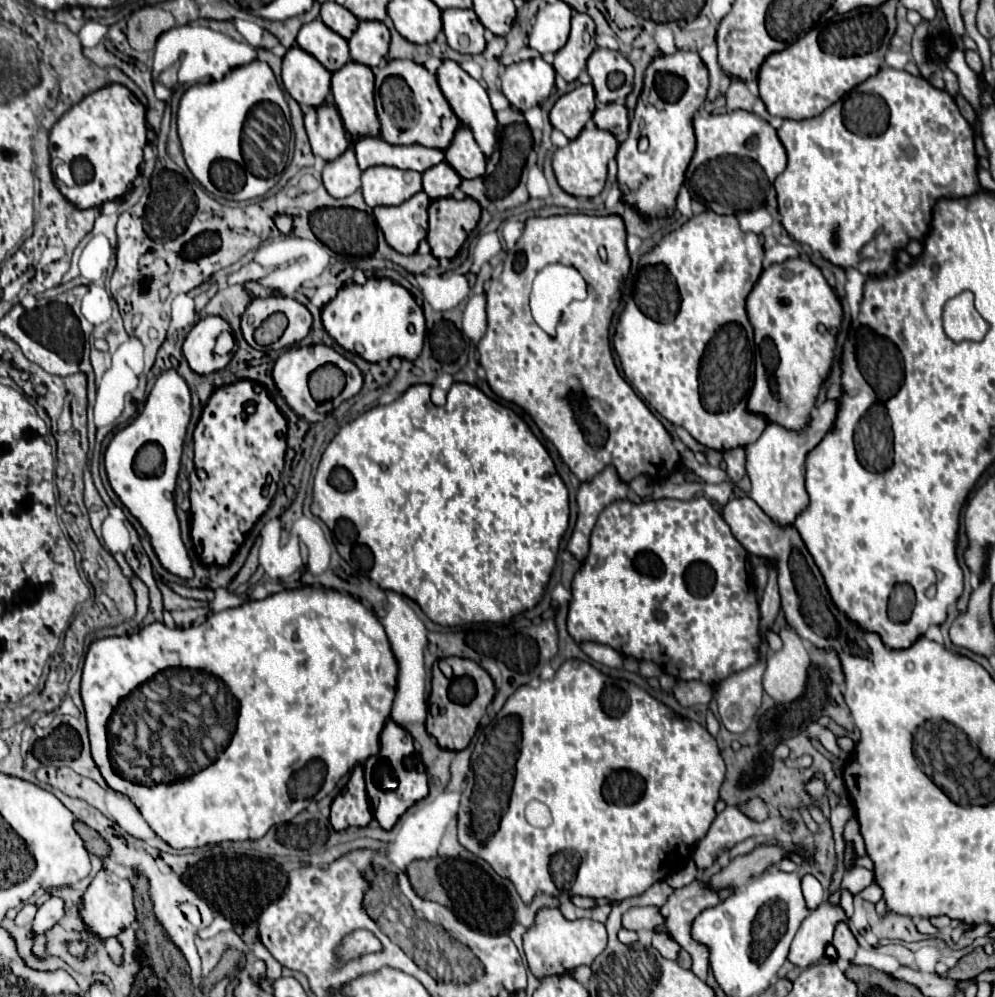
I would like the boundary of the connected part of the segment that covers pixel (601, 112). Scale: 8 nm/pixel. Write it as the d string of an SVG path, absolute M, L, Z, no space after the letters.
M605 104L593 112L593 122L597 128L611 132L619 142L625 140L629 132L627 108L621 104Z

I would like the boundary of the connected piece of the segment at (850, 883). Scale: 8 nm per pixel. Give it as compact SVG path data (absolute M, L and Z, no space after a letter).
M855 867L851 870L846 870L839 890L835 892L835 896L831 896L831 902L837 902L839 900L839 894L844 889L849 890L852 894L857 894L873 883L874 875L866 868Z

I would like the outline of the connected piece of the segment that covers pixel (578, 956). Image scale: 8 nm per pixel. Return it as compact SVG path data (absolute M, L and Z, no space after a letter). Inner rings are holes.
M541 908L535 914L535 924L523 934L523 952L529 964L529 970L535 978L545 978L553 974L567 974L577 966L591 966L597 954L605 950L607 932L601 922L595 920L565 920L559 908Z

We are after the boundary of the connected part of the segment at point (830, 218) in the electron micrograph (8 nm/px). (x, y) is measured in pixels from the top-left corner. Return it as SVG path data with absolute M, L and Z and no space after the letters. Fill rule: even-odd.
M881 66L877 76L871 76L869 80L861 82L845 98L841 98L833 106L829 106L819 116L813 116L813 118L807 118L807 120L783 120L783 124L777 130L777 134L779 134L779 140L783 142L783 146L787 150L787 156L789 156L787 168L775 180L775 190L777 190L777 200L779 200L779 214L783 216L781 218L783 228L787 230L787 234L793 240L797 240L803 246L809 246L813 252L819 252L831 264L841 266L841 268L857 268L865 276L885 274L893 266L897 250L905 248L911 238L915 238L915 240L923 240L925 238L925 234L929 232L931 208L933 208L937 198L941 198L941 196L945 196L945 198L961 198L961 196L975 194L979 190L979 180L977 180L977 172L975 172L977 170L977 156L975 156L975 148L973 148L973 132L971 132L971 126L967 124L967 120L961 116L955 100L945 90L937 90L925 78L913 76L913 74L905 72L905 70L895 70L895 68L889 68L889 66ZM879 102L887 104L889 116L885 116L885 112L883 112L885 106L879 104Z

